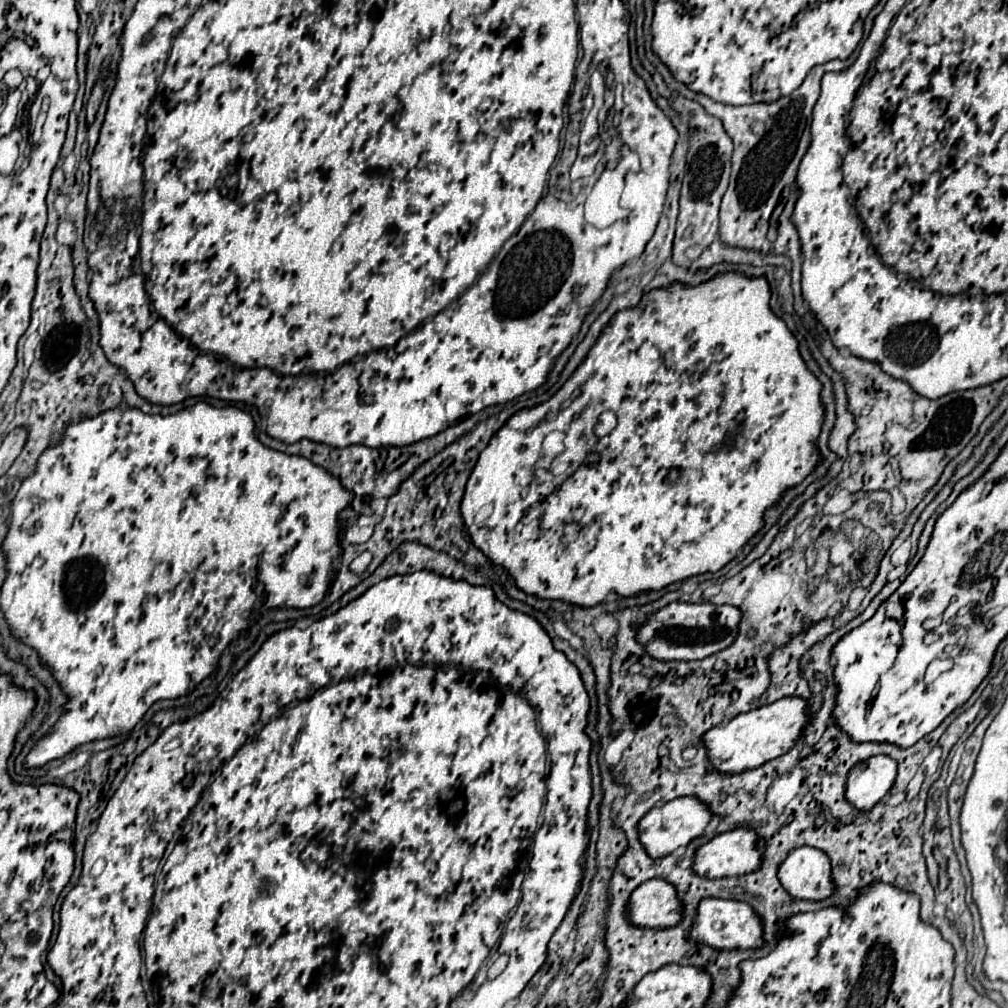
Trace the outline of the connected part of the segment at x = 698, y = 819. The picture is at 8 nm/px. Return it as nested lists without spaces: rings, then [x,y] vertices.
[[[679,797],[669,803],[653,807],[641,821],[639,821],[639,839],[649,857],[665,857],[673,853],[677,847],[689,845],[693,839],[701,837],[705,827],[711,823],[713,813],[709,813],[709,805],[701,805],[697,797]]]

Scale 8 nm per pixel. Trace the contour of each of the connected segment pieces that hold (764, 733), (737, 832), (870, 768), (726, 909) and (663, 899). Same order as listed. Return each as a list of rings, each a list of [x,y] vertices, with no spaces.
[[[783,697],[769,705],[741,713],[723,725],[713,727],[703,735],[703,741],[707,745],[713,769],[725,773],[741,773],[747,769],[755,769],[779,755],[785,755],[797,743],[797,737],[805,733],[805,725],[811,723],[813,715],[809,713],[805,699]]]
[[[737,827],[733,831],[721,833],[697,849],[693,869],[697,875],[709,877],[709,879],[753,873],[761,869],[761,841],[757,841],[757,833],[753,833],[753,829],[745,829],[745,827]]]
[[[887,755],[869,757],[865,763],[861,761],[861,763],[857,763],[849,771],[849,775],[847,775],[847,787],[845,787],[847,789],[845,797],[847,797],[847,801],[853,807],[857,807],[861,811],[869,811],[891,791],[891,787],[895,783],[895,777],[897,777],[897,763],[891,757],[887,757]]]
[[[703,899],[697,909],[695,925],[691,929],[691,939],[701,941],[713,949],[759,949],[765,945],[761,917],[753,913],[753,907],[745,901],[727,899]]]
[[[665,879],[641,883],[629,899],[629,921],[637,927],[673,927],[681,921],[681,899]]]

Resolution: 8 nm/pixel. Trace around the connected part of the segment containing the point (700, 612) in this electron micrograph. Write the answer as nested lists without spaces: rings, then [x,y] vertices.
[[[669,603],[637,631],[637,641],[645,651],[663,661],[691,661],[705,659],[721,649],[727,649],[737,639],[737,629],[741,623],[741,611],[733,605],[713,605],[705,603]]]

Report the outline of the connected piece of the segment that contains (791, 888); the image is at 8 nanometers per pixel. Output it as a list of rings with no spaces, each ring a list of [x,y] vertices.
[[[799,847],[779,867],[779,881],[791,897],[823,901],[833,895],[829,857],[815,847]]]

